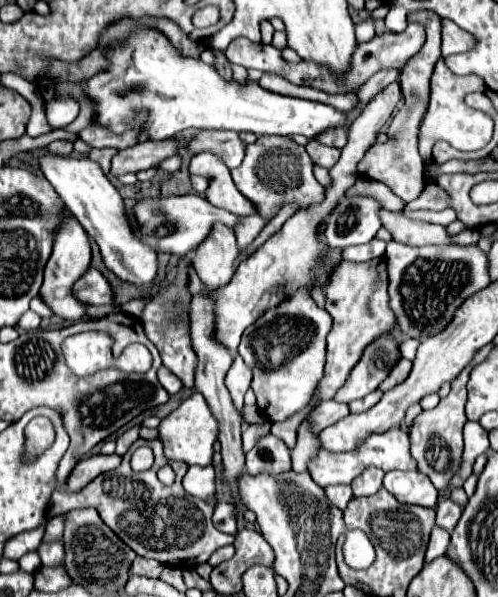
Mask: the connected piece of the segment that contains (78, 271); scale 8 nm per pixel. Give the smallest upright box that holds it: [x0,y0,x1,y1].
[41,210,91,320]

